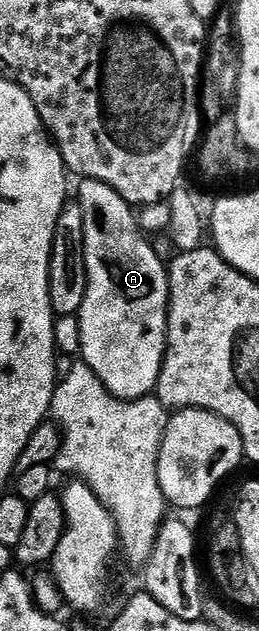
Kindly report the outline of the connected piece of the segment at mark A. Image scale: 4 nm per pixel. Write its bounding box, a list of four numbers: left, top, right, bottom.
[78,178,168,401]

